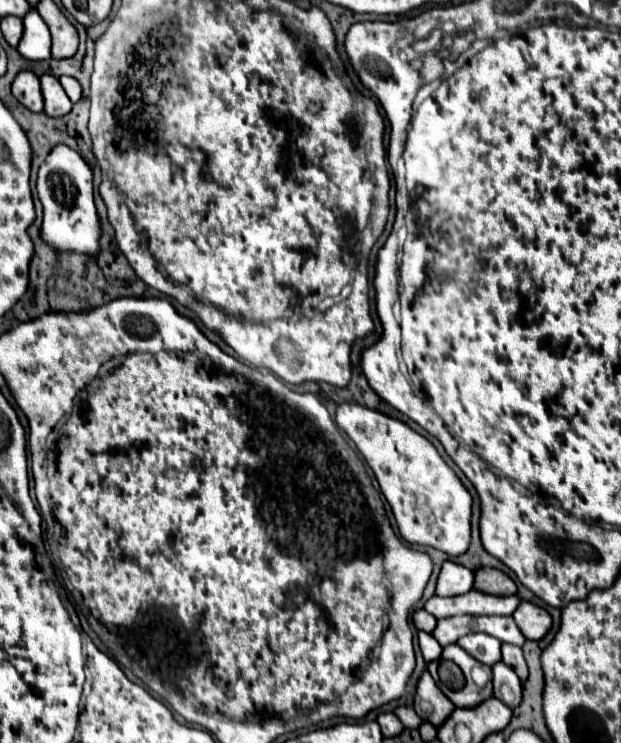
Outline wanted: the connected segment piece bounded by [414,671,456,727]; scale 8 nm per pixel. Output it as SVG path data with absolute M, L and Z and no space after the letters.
M424 671L422 679L418 681L414 709L418 711L422 721L428 721L434 727L440 727L452 715L456 707L448 703L446 695L436 687L436 683L432 683L432 677L428 675L428 671Z

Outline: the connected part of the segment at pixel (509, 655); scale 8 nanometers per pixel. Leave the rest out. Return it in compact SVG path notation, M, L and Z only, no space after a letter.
M502 643L502 661L508 663L508 667L512 667L522 681L528 679L528 667L526 667L520 647L512 647L510 643Z

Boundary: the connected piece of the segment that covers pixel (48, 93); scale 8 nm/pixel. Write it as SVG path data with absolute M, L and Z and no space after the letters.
M52 75L40 77L42 85L42 97L44 97L44 113L50 117L64 117L72 109L72 101L66 97L64 89L60 87L60 81Z

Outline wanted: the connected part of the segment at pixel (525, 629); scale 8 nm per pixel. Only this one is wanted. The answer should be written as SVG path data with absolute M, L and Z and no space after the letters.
M522 601L512 617L514 617L516 625L520 627L522 635L526 639L532 639L532 641L544 637L552 627L550 613L538 605L530 603L530 601Z

